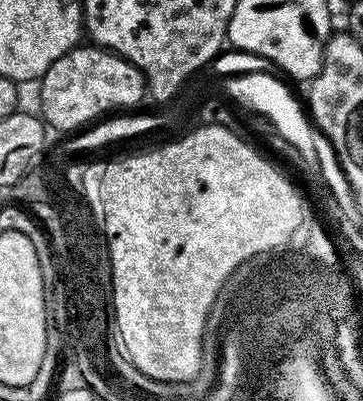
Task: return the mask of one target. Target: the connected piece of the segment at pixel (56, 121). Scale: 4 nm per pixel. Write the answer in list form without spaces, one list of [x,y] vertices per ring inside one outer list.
[[[78,45],[63,57],[59,57],[59,61],[51,64],[47,73],[39,80],[42,111],[40,114],[52,130],[54,127],[57,131],[76,132],[100,120],[106,113],[136,108],[133,106],[141,98],[146,98],[145,74],[135,65],[131,65],[131,61],[115,54],[114,51],[106,51],[104,47],[85,46]]]

